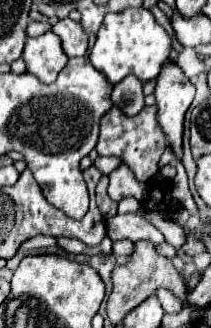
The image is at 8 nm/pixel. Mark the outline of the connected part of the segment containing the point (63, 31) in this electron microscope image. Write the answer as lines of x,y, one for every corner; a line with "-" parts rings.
60,19
52,31
60,37
62,49
68,57
82,57
88,51
88,35
84,33
82,25
72,19

